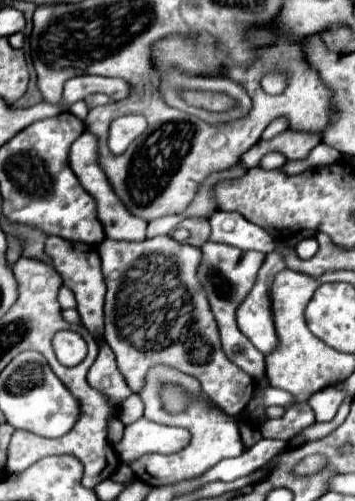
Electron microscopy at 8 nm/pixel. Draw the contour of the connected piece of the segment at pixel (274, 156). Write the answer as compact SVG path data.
M270 152L270 154L266 154L266 156L262 158L260 166L262 166L264 170L274 170L274 168L280 168L284 162L286 162L286 158L284 158L282 154L278 154L278 152Z

